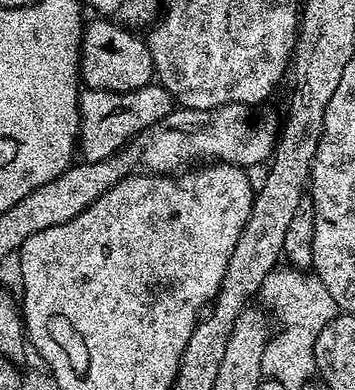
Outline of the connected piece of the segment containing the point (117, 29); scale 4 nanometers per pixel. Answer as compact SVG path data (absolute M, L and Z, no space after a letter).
M92 17L84 24L84 35L80 38L80 82L89 91L113 91L114 93L126 93L134 89L142 89L153 82L154 72L152 58L148 52L148 44L143 38L140 39L135 30L121 27L103 17Z

